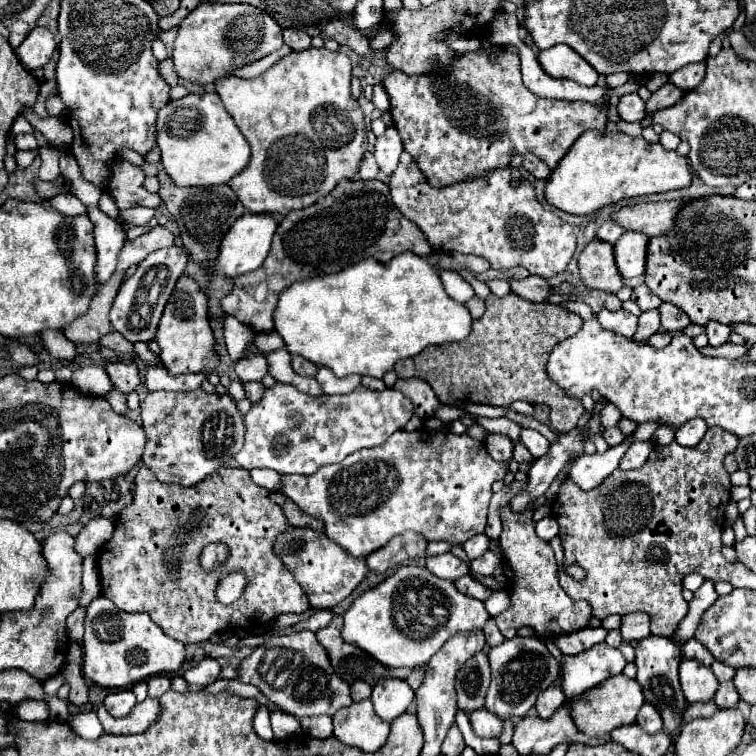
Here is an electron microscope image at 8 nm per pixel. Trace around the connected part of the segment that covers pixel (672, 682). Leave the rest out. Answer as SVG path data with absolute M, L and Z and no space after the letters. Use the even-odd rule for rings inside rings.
M648 636L638 642L636 646L636 666L638 674L636 680L644 690L646 702L650 702L664 720L664 730L672 736L672 742L678 738L678 728L682 728L684 722L684 710L686 710L686 698L680 690L678 682L678 664L680 664L680 648L670 640L662 636Z

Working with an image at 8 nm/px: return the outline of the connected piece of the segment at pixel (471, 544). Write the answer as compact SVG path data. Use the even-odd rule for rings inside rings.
M484 534L470 538L470 540L464 544L466 556L468 556L470 560L474 560L474 558L482 556L482 554L488 550L488 544L490 544L490 538L488 538L488 536L484 536Z

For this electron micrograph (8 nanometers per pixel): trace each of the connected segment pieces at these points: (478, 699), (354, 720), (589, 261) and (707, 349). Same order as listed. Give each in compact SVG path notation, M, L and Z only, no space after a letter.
M478 652L470 660L466 660L456 674L458 708L464 712L484 708L488 686L490 686L490 664L486 654Z
M370 700L354 702L352 706L338 710L338 714L332 716L332 722L334 736L340 742L364 752L376 752L382 748L390 732L390 724L376 716Z
M592 240L578 256L580 280L588 290L616 294L624 286L622 274L614 262L614 246L604 240Z
M722 344L722 346L704 346L704 348L698 348L704 356L724 356L724 358L740 358L744 356L748 350L744 346L736 346L736 344Z

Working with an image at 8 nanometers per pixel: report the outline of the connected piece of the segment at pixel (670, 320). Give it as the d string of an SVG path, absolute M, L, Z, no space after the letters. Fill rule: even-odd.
M664 302L658 310L660 310L660 316L662 316L662 328L666 332L682 332L690 324L690 318L674 304Z

